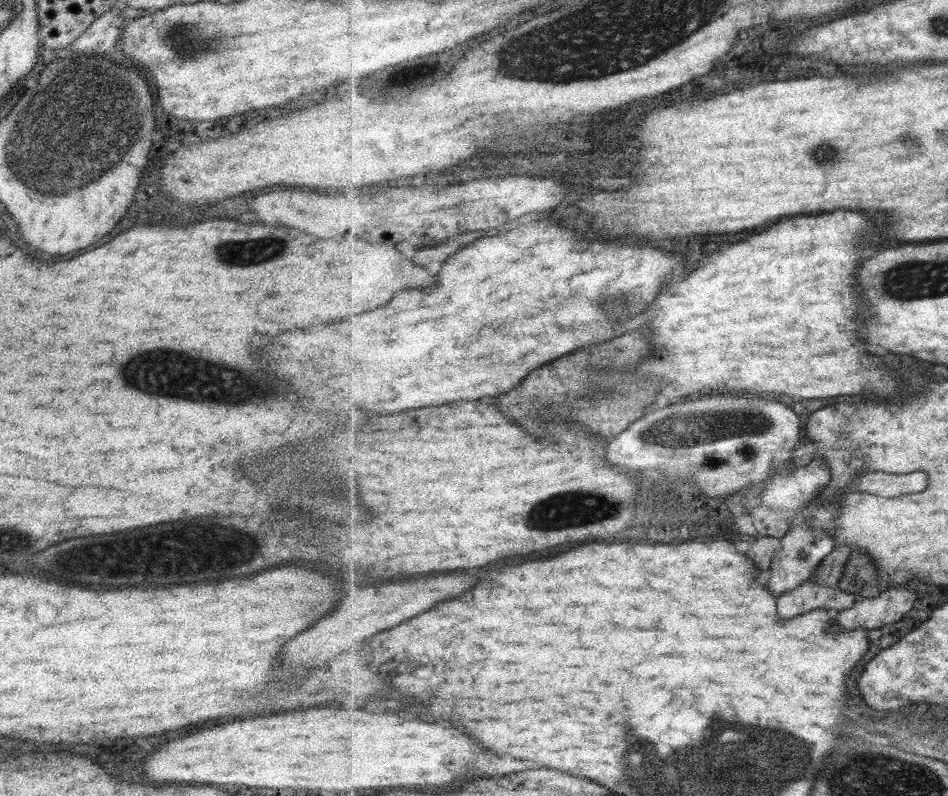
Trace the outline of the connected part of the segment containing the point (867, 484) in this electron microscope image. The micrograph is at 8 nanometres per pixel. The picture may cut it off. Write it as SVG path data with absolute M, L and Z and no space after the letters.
M867 472L853 480L851 490L879 494L885 498L895 498L899 494L915 494L923 492L929 486L929 478L925 472L915 472L907 476L883 474L883 472Z

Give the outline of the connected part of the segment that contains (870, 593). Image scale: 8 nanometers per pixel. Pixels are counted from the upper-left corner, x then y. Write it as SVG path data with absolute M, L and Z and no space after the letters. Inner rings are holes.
M853 552L845 576L841 580L841 589L861 598L875 598L881 594L879 588L879 570L873 558L867 552Z

